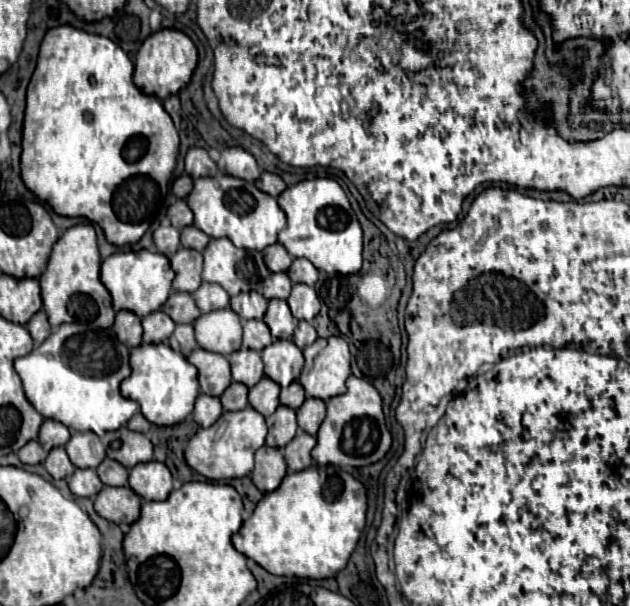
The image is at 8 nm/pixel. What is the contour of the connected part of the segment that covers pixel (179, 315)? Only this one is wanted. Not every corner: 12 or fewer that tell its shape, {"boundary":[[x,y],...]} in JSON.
{"boundary":[[172,292],[162,310],[176,324],[192,324],[200,310],[190,294]]}

